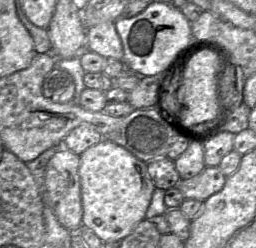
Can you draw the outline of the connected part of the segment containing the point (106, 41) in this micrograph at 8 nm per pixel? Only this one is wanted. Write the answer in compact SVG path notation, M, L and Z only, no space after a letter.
M107 21L88 28L86 48L105 58L122 60L123 46L115 22Z

